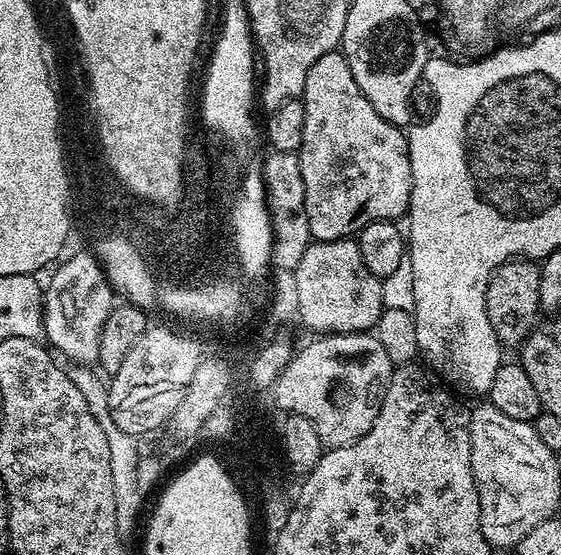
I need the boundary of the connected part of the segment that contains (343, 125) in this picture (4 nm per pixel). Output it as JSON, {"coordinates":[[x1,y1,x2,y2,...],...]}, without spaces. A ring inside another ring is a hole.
{"coordinates":[[342,53,321,56,309,68,301,101,305,108,305,136,297,152,301,176,305,180,305,212,309,232,317,242,332,242,352,237,370,222,399,220,411,205,411,165,407,155,407,135,384,120,363,95]]}

